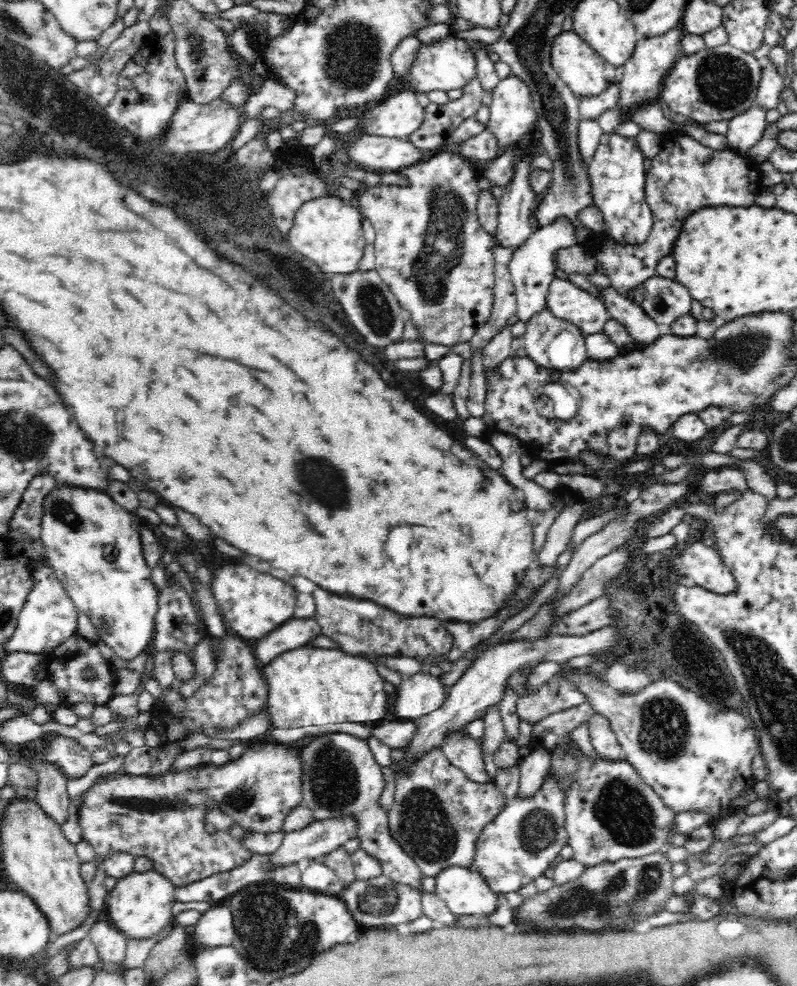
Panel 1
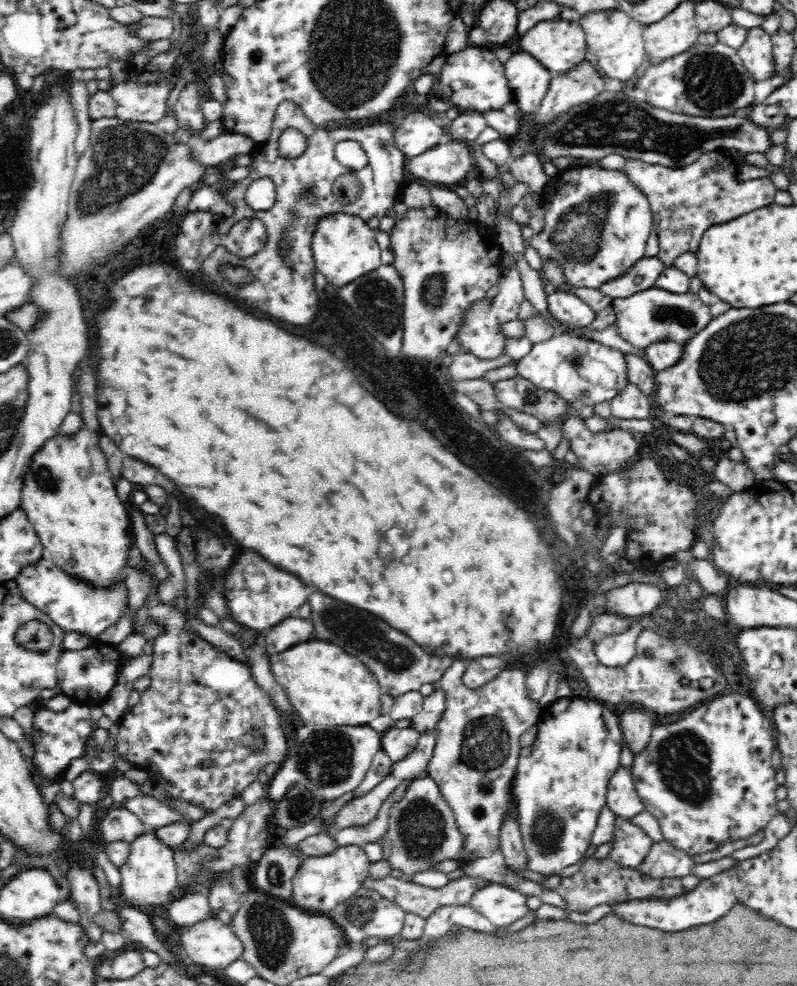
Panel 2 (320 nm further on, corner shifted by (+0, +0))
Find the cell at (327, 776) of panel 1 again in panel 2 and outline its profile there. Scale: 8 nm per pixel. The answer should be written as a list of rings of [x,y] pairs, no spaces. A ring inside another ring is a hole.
[[[369,725],[297,727],[296,736],[288,744],[285,759],[271,778],[266,794],[271,800],[278,802],[290,787],[300,783],[322,802],[341,798],[360,786],[372,764],[372,758],[381,749],[381,735]]]

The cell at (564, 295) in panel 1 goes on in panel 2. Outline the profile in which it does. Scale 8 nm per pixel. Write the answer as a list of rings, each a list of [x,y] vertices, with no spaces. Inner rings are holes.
[[[554,291],[548,295],[548,305],[553,316],[563,324],[589,326],[596,320],[597,313],[573,291]]]

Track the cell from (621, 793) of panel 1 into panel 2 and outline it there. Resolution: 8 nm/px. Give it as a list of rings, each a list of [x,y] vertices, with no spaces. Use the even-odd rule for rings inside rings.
[[[616,816],[607,858],[622,868],[637,868],[653,843],[650,836],[630,818]]]

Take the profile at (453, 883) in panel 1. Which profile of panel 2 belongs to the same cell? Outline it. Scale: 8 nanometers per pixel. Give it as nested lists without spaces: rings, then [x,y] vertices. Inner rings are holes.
[[[494,882],[473,892],[469,907],[497,928],[513,924],[529,911],[524,893]]]

